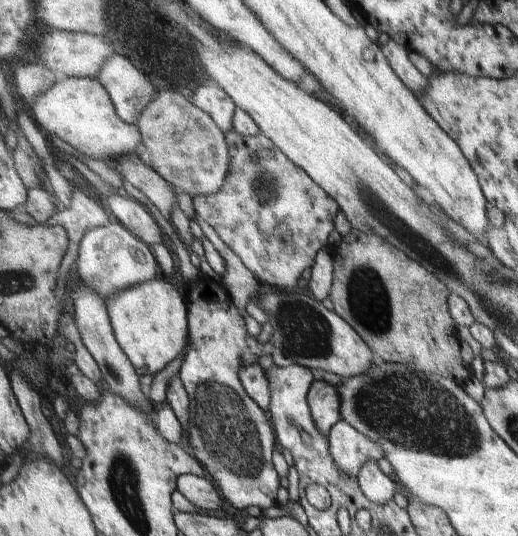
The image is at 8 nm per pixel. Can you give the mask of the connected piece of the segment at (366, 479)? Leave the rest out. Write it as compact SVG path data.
M377 460L365 462L357 477L360 487L373 502L386 503L395 496L396 482L381 470Z

